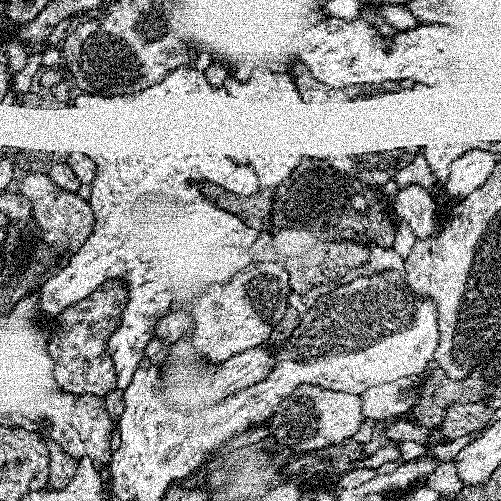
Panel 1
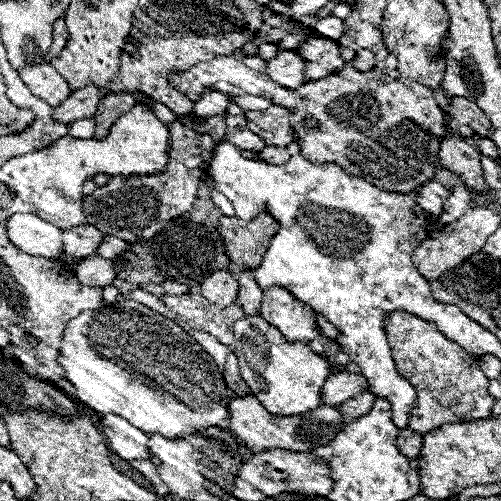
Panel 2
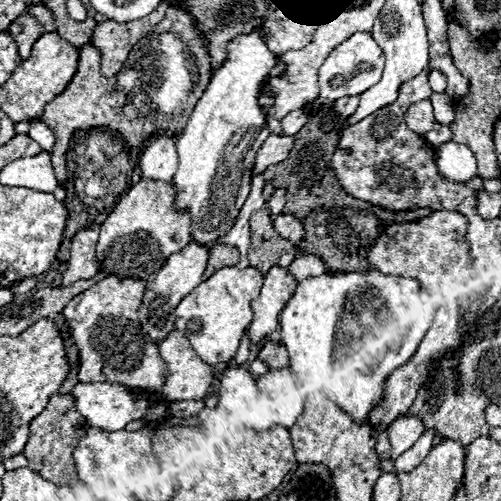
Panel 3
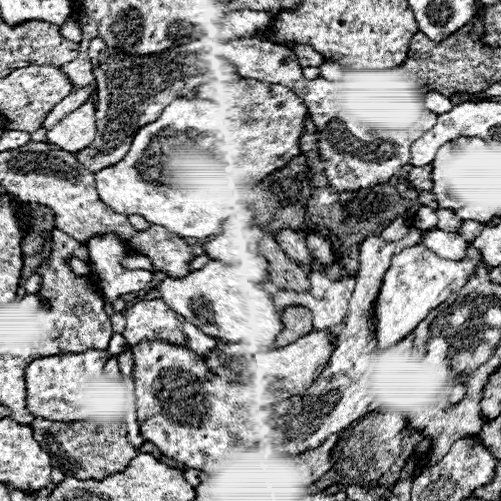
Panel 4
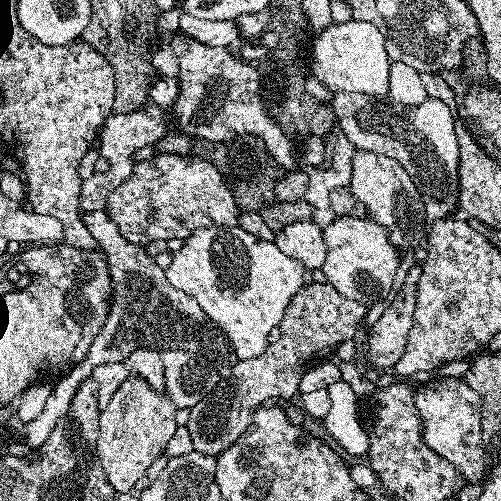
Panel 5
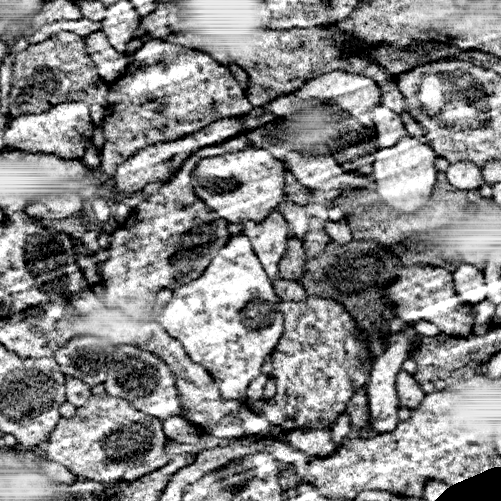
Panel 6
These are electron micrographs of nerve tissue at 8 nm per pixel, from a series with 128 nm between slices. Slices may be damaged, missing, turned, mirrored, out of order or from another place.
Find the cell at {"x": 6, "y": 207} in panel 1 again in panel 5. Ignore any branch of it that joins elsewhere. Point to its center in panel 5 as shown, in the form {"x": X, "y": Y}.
{"x": 315, "y": 323}

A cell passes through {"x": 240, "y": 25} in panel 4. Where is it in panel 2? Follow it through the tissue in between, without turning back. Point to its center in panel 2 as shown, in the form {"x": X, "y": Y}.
{"x": 214, "y": 102}

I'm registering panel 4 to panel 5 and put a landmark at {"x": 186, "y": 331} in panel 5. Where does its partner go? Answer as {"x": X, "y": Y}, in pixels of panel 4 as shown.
{"x": 122, "y": 116}

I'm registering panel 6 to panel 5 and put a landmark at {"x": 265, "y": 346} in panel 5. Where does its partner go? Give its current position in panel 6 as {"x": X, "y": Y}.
{"x": 154, "y": 295}

